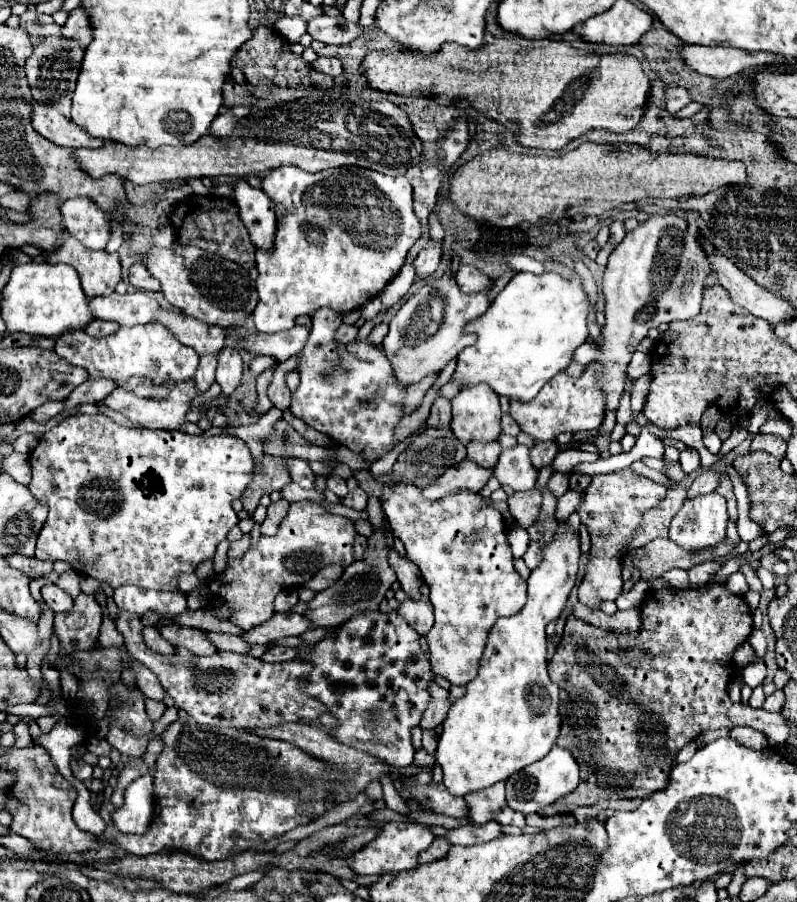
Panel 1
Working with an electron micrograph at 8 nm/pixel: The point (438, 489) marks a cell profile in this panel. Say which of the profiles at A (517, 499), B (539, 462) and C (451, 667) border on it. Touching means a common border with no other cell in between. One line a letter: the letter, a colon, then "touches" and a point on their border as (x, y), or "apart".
A: apart
B: apart
C: touches (447, 495)

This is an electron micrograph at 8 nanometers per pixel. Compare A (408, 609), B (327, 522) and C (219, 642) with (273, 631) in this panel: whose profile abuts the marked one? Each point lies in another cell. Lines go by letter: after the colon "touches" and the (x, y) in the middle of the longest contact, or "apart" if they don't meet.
A: apart
B: touches (260, 622)
C: touches (245, 640)

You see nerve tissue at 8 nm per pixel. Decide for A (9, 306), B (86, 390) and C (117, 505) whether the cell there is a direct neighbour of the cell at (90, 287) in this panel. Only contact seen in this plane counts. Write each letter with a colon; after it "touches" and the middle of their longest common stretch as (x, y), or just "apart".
A: touches (75, 270)
B: apart
C: apart

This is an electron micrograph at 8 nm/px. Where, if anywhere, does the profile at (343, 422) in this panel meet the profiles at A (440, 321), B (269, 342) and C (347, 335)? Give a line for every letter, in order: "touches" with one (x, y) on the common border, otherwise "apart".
A: touches (391, 368)
B: touches (305, 343)
C: touches (337, 341)

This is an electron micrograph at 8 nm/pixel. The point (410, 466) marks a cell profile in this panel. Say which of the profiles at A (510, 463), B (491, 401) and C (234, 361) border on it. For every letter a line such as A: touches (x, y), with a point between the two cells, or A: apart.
A: apart
B: touches (455, 437)
C: apart

